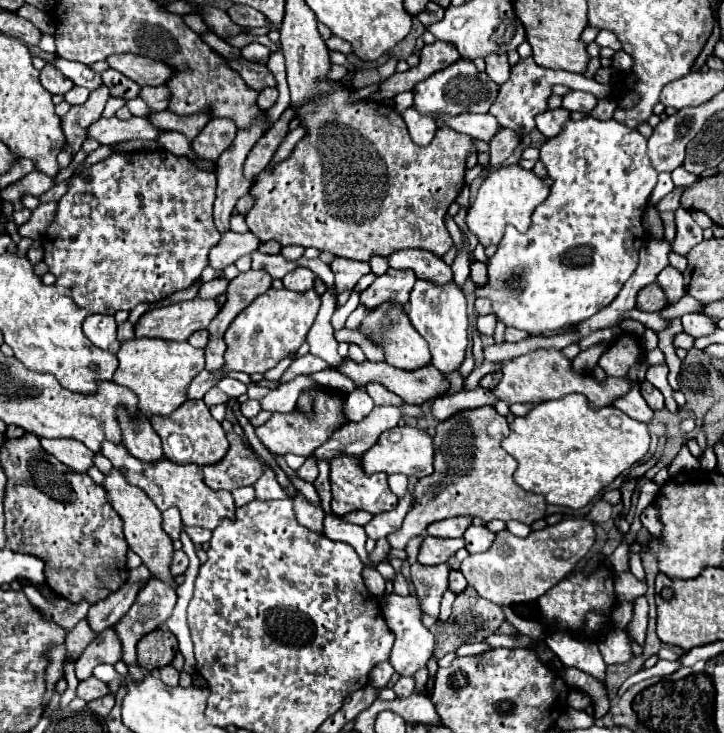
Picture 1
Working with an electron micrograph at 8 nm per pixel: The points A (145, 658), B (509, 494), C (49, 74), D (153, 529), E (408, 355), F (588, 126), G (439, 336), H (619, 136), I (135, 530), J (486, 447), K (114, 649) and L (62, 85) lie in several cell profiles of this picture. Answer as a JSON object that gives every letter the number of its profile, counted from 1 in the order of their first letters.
{"A":1,"B":2,"C":3,"D":4,"E":5,"F":6,"G":7,"H":6,"I":4,"J":2,"K":8,"L":3}

